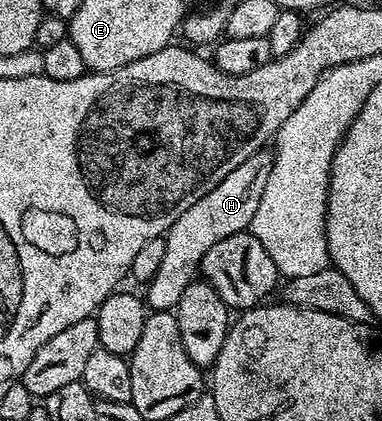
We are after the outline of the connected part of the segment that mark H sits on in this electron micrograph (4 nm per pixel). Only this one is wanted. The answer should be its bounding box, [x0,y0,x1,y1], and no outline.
[146,149,273,311]

